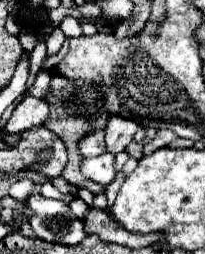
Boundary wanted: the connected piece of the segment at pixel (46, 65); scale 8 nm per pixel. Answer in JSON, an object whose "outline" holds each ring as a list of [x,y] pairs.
{"outline":[[[66,38],[61,50],[57,54],[44,60],[44,62],[42,63],[42,69],[52,69],[65,57],[65,55],[69,51],[69,41],[70,39]]]}

